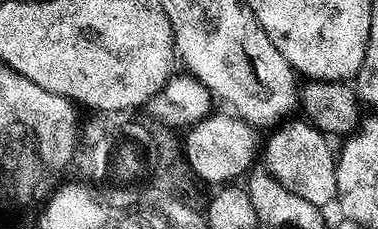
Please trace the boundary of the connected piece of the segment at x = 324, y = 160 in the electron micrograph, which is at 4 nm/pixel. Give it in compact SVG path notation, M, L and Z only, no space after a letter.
M305 118L294 119L287 119L271 131L274 133L266 140L264 167L274 175L276 182L280 182L280 186L292 190L292 194L304 198L304 202L312 202L319 206L333 205L338 194L335 149L330 149L331 141L327 133L314 127Z

